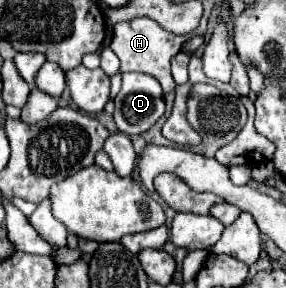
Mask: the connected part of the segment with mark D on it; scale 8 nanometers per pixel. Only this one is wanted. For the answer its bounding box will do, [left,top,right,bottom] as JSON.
[115,72,165,134]

